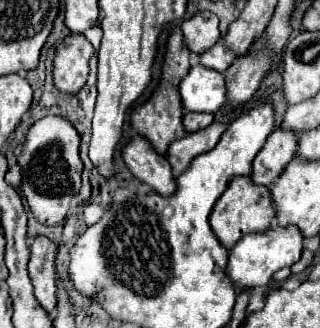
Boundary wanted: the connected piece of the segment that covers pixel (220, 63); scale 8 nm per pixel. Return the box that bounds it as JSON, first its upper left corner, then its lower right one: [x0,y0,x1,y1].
[201,41,237,71]

